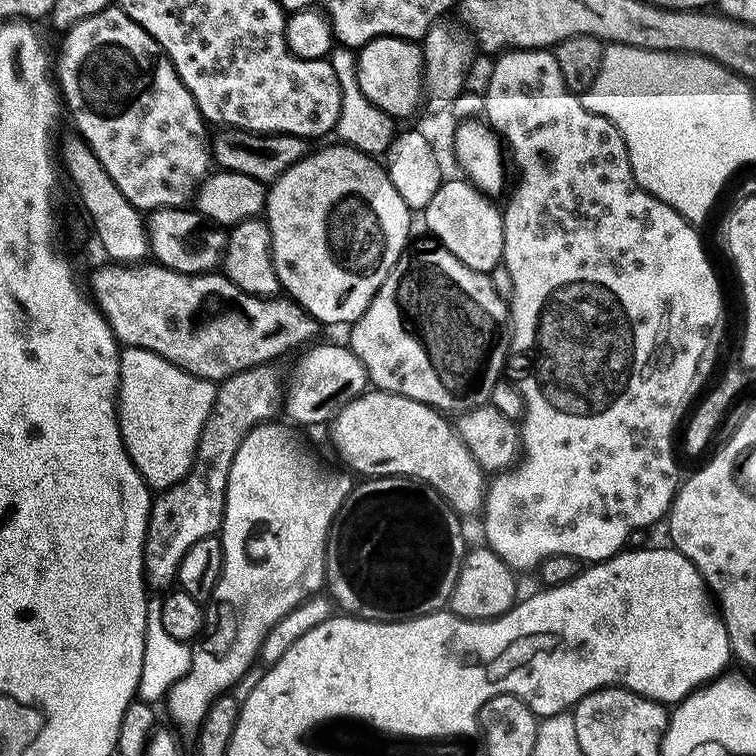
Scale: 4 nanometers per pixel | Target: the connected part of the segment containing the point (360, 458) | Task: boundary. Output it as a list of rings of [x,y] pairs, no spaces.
[[[365,390],[361,396],[342,406],[332,417],[332,444],[336,447],[337,454],[353,468],[353,473],[361,472],[359,475],[364,478],[411,476],[413,480],[430,485],[438,495],[447,500],[456,513],[467,518],[475,512],[477,515],[484,507],[486,473],[470,454],[455,427],[443,419],[447,420],[437,409],[422,402],[414,402],[414,398],[402,398],[402,394],[390,394],[379,390]]]

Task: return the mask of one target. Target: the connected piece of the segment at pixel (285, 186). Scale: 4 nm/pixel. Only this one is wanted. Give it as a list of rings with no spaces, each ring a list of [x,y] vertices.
[[[339,142],[317,152],[309,151],[266,192],[266,223],[272,235],[272,261],[281,289],[321,325],[352,325],[370,306],[378,286],[409,247],[412,216],[379,159]]]

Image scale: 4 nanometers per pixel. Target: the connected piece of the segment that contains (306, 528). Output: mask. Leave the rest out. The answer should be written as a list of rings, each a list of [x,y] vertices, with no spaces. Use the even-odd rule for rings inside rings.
[[[265,422],[250,430],[250,434],[242,438],[234,462],[230,462],[224,517],[218,533],[224,551],[222,570],[212,595],[206,601],[200,634],[191,645],[190,670],[181,680],[174,682],[166,697],[168,716],[181,733],[192,734],[199,729],[212,703],[232,690],[251,670],[252,663],[257,663],[260,646],[272,627],[305,598],[317,595],[326,584],[324,547],[328,545],[328,529],[332,527],[332,519],[338,514],[354,480],[351,475],[343,476],[327,468],[300,441],[295,427],[276,423]]]

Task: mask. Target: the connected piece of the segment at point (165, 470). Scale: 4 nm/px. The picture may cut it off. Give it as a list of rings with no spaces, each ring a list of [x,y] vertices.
[[[125,347],[120,354],[118,415],[128,456],[149,489],[174,486],[192,468],[202,426],[212,409],[217,385],[183,372],[158,354]]]

